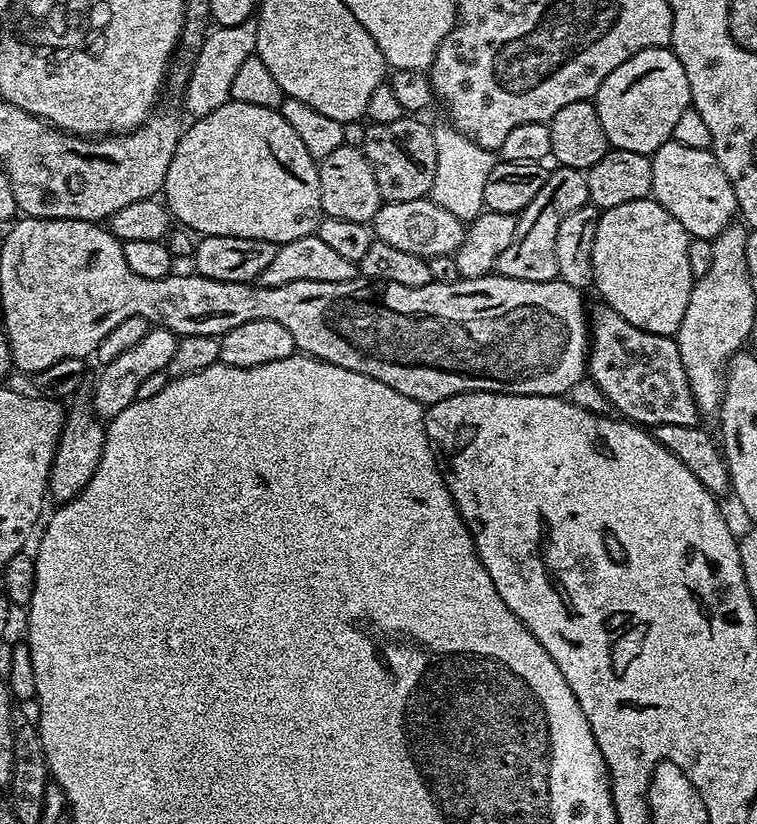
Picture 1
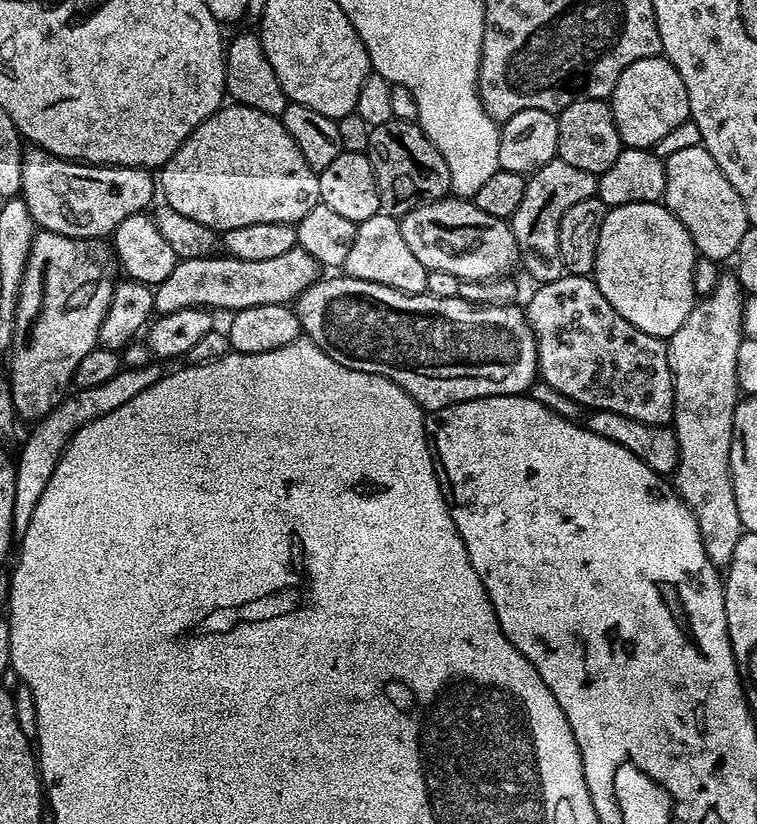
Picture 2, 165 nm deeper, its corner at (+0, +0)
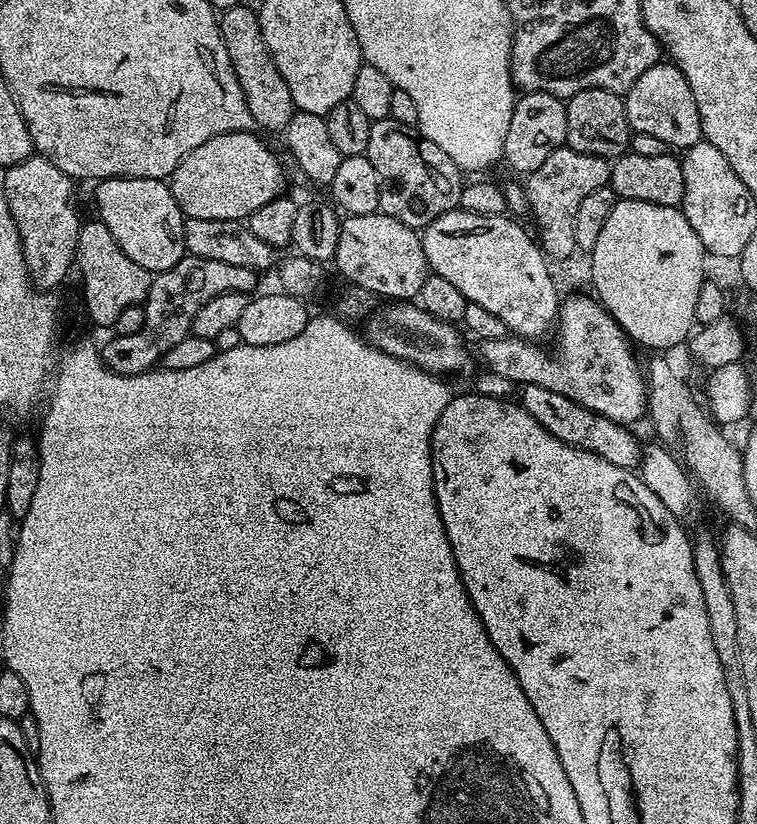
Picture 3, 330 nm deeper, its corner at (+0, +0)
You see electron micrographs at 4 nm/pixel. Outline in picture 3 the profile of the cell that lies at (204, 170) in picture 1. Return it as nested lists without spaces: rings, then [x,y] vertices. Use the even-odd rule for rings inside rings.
[[[255,131],[218,134],[210,142],[202,142],[198,150],[190,150],[170,177],[170,187],[185,217],[222,218],[247,221],[258,206],[266,206],[281,195],[284,168],[280,160],[256,137]]]

